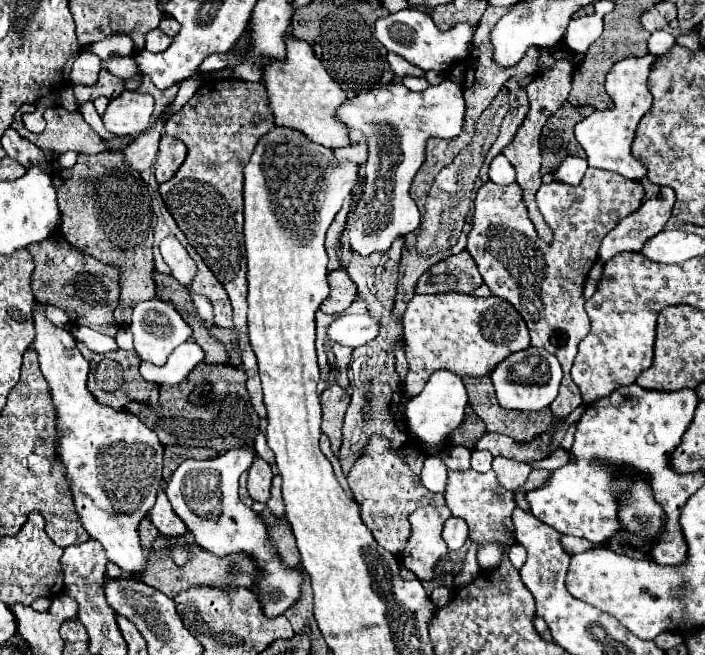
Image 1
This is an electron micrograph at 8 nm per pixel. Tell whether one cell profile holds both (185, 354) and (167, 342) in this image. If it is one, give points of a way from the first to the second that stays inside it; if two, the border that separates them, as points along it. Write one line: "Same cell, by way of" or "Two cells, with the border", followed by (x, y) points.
Two cells, with the border (141, 360), (148, 361), (154, 365), (165, 365), (176, 347), (192, 339)

